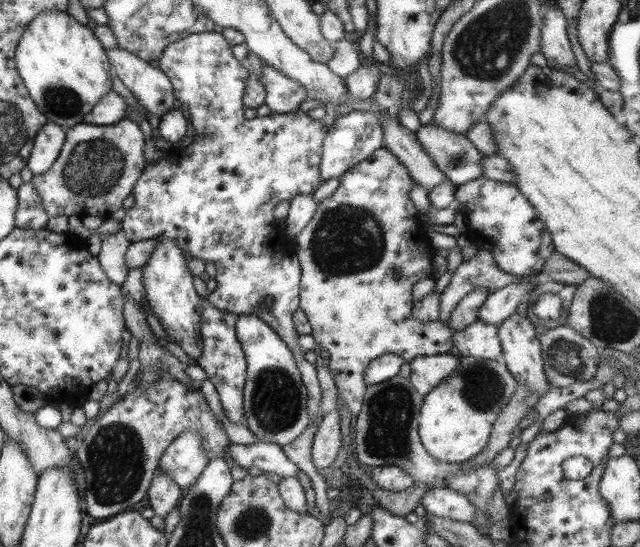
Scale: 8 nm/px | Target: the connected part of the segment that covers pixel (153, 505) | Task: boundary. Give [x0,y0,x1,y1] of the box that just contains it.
[147,469,183,518]

